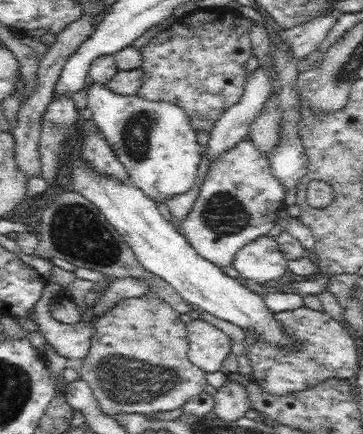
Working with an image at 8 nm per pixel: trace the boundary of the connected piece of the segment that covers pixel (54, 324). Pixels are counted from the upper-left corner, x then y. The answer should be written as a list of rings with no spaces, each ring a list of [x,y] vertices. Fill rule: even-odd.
[[[49,280],[46,282],[45,289],[39,298],[39,301],[35,303],[32,311],[31,319],[38,324],[38,329],[44,335],[47,343],[63,357],[67,359],[83,359],[91,347],[91,339],[95,337],[95,326],[93,322],[79,321],[74,324],[66,324],[57,321],[50,312],[50,301],[58,294],[64,291],[64,287]]]

